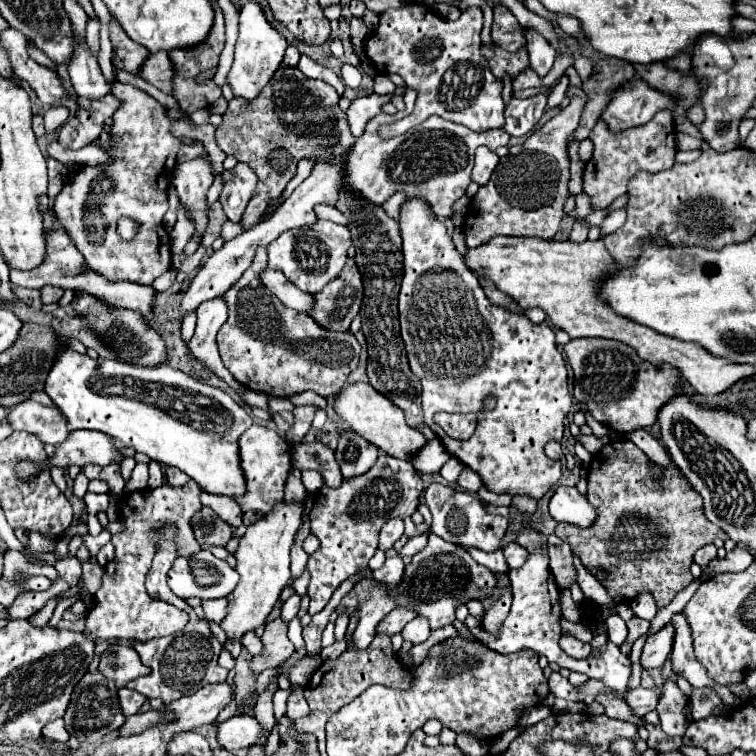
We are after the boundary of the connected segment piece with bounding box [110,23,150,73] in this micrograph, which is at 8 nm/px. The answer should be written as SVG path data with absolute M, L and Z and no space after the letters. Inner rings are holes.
M112 23L110 39L112 39L112 45L114 45L112 63L120 69L136 73L140 69L140 65L144 63L142 59L146 59L150 55L150 51L146 51L146 47L142 47L138 43L134 43L132 39L128 39L118 23Z

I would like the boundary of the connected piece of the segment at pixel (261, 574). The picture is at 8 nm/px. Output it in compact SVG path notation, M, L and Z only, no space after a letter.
M280 501L268 515L246 529L240 547L234 553L234 557L238 559L236 571L240 573L240 581L228 595L228 613L220 623L220 627L226 631L228 641L242 641L244 633L254 631L256 627L266 623L280 597L280 591L290 583L290 547L300 523L302 505Z

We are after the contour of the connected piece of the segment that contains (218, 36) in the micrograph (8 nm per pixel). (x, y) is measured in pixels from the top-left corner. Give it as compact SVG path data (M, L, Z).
M212 1L214 7L214 27L210 29L210 35L206 37L206 43L198 43L198 47L190 47L190 51L170 51L170 61L174 63L174 97L178 99L180 107L190 115L196 109L206 109L210 103L222 97L222 89L214 83L214 79L198 81L198 75L210 69L218 67L218 57L224 49L224 13L218 7L216 1Z

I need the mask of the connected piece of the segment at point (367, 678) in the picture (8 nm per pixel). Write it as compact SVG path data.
M376 635L374 641L370 643L370 647L366 647L362 651L354 651L350 647L338 659L324 661L318 667L318 671L312 675L312 679L306 685L306 691L304 691L304 697L310 705L310 713L306 717L300 717L300 719L292 721L294 723L294 733L298 733L298 731L300 733L324 731L326 721L330 719L330 715L334 711L338 711L342 705L348 705L350 701L354 701L356 695L360 695L362 691L366 691L374 683L394 687L394 689L410 689L412 681L414 681L412 671L398 663L398 657L394 655L392 645L390 645L390 637Z

